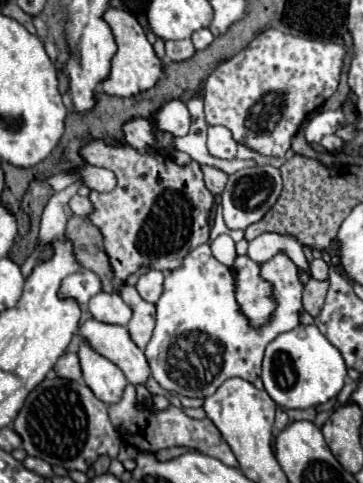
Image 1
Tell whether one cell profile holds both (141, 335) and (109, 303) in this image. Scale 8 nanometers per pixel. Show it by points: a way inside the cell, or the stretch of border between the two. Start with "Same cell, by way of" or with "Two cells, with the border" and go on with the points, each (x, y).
Two cells, with the border (118, 290), (122, 300), (132, 309), (132, 319), (128, 322), (127, 326)

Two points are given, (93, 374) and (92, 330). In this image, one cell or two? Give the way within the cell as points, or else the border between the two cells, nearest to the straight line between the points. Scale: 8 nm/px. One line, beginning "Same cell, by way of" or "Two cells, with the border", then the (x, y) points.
Two cells, with the border (81, 339), (84, 339), (92, 347), (92, 350), (114, 362), (124, 372), (124, 376), (126, 376), (126, 380), (129, 383)

